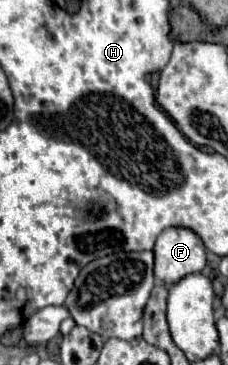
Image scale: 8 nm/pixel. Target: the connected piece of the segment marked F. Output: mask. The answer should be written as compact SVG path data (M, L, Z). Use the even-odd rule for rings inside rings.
M169 227L155 241L155 275L173 285L189 273L203 271L207 265L207 249L193 233L185 227Z

